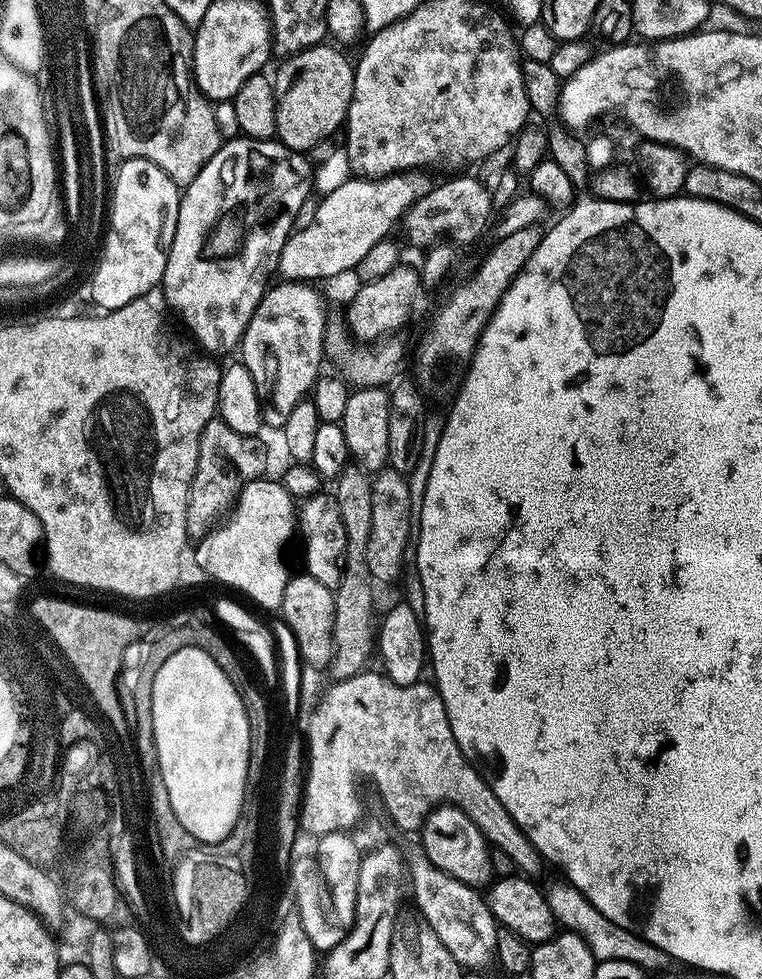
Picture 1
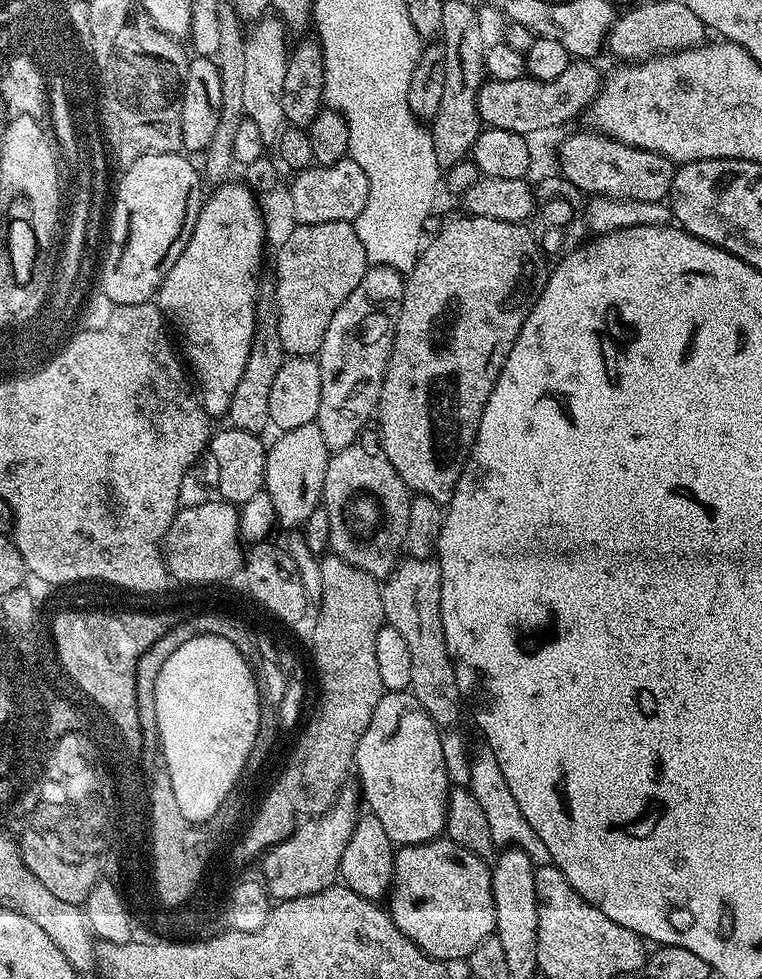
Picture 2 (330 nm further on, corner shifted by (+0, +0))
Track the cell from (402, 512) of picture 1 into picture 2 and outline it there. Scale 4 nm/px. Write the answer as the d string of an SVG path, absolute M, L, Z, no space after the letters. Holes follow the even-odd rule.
M404 558L397 563L396 568L392 571L392 575L387 577L383 581L382 591L384 597L382 598L382 606L384 607L384 618L387 627L398 630L398 634L402 634L402 638L406 638L406 646L410 646L410 682L412 687L410 689L413 696L418 698L418 702L426 710L426 714L430 714L430 718L441 729L451 729L456 719L460 716L460 704L462 705L462 697L460 694L460 687L458 686L458 678L456 677L456 671L452 665L452 655L448 652L446 646L446 634L442 630L442 586L440 585L440 566L435 559L431 560L413 560L411 558Z

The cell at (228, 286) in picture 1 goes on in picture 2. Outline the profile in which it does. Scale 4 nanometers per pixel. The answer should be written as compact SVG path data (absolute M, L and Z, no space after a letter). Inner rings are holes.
M224 182L221 183L219 186L213 187L213 192L210 192L210 195L201 203L200 206L200 213L198 214L198 218L194 222L194 230L190 234L190 242L186 242L186 250L182 250L182 254L178 254L178 262L174 262L174 266L170 266L170 274L166 274L166 278L162 282L162 286L160 287L160 291L156 293L154 300L155 303L159 304L160 311L164 313L165 317L169 321L172 320L174 323L176 323L176 328L178 331L180 331L180 340L182 343L184 343L184 352L183 355L186 357L188 355L187 363L190 365L192 363L192 368L194 371L196 371L196 380L195 383L198 385L198 395L200 397L200 405L204 407L204 409L207 410L209 417L217 418L216 416L221 416L221 418L227 417L228 411L230 410L230 398L234 398L234 389L238 386L239 380L242 378L242 370L246 370L246 358L250 358L250 346L252 345L252 339L254 338L254 326L256 325L256 298L258 295L258 279L256 280L256 275L260 272L260 263L264 260L264 216L262 213L260 213L260 204L258 201L257 193L253 192L248 185L246 185L243 182L237 182L237 184L230 184L231 182Z

